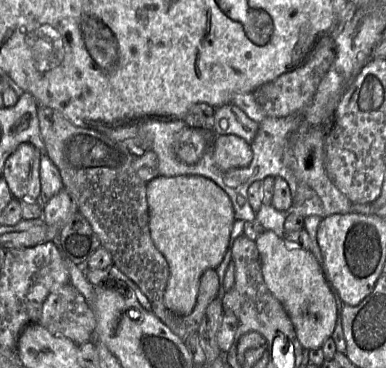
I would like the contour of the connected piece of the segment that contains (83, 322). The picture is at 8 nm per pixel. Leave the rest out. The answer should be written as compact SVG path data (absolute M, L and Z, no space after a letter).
M69 282L46 297L38 323L53 334L83 345L92 341L96 319L83 295Z

